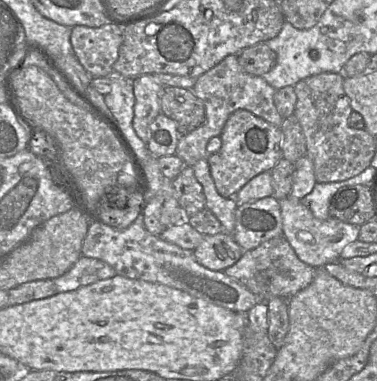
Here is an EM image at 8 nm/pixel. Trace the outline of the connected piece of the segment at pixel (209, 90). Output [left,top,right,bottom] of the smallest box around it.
[175,54,284,167]

